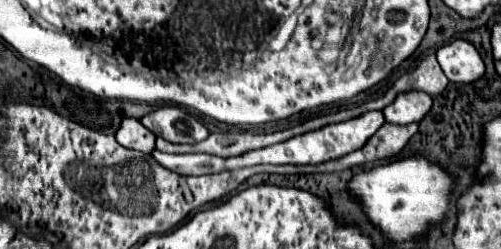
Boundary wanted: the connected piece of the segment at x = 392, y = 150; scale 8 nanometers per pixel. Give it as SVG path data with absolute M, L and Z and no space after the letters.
M385 123L369 141L367 141L367 163L377 159L389 159L399 155L407 141L415 135L417 123L411 125L391 125Z

